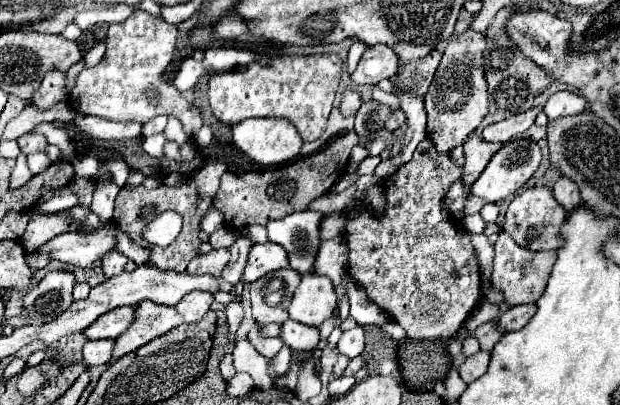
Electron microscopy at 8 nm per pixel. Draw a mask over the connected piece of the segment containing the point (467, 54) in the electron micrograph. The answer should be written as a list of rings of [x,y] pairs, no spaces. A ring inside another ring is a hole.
[[[468,29],[462,35],[454,37],[442,55],[434,81],[424,97],[426,113],[428,113],[426,135],[428,135],[428,139],[432,139],[432,143],[438,151],[448,153],[456,145],[464,143],[468,133],[472,133],[488,113],[486,79],[484,79],[484,71],[480,67],[484,49],[486,49],[484,35]]]

